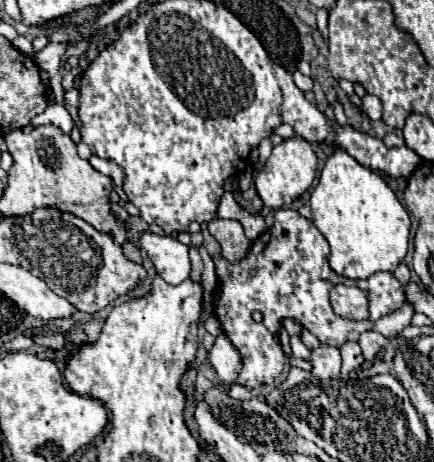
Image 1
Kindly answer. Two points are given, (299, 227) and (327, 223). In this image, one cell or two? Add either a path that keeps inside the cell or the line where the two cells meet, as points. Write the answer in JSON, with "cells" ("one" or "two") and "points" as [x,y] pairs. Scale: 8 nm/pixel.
{"cells":"two","points":[[309,217],[318,228],[318,231],[328,240],[330,246],[328,263],[330,267],[338,275],[342,276]]}

